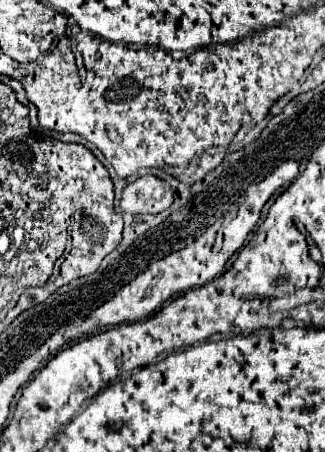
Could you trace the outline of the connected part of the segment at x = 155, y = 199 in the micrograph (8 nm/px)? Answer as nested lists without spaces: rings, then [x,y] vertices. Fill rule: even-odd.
[[[140,176],[122,192],[122,210],[130,214],[158,214],[172,206],[172,188],[156,176]]]

